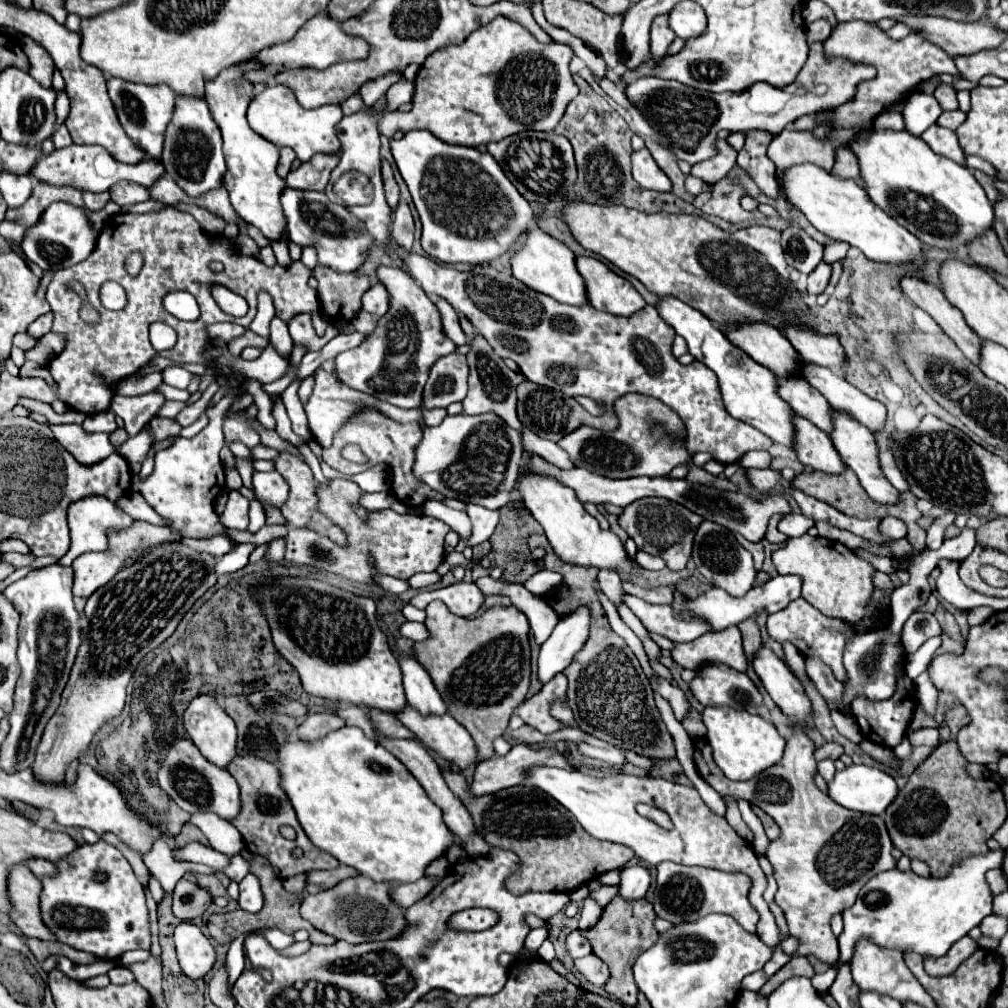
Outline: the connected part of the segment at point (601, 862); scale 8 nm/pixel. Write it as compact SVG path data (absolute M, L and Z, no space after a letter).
M442 770L442 776L450 790L464 802L472 814L476 832L494 848L504 848L520 858L522 868L506 880L506 888L512 894L526 892L572 892L608 870L626 866L634 852L624 844L612 844L592 838L578 822L560 806L552 796L536 790L536 786L512 786L496 792L494 796L474 798L468 792L468 784L460 772Z

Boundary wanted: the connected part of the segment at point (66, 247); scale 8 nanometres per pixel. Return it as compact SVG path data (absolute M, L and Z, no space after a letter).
M56 202L44 210L40 220L26 230L22 250L30 262L38 264L44 272L62 270L86 260L96 246L96 234L82 208L70 206L66 202Z

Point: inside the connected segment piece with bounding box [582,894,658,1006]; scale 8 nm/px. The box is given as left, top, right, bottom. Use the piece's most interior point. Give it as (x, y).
(626, 929)

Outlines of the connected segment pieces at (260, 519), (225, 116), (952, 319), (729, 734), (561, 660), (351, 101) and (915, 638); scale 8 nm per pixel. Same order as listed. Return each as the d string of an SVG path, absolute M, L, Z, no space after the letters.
M252 500L252 506L250 506L250 524L248 524L248 532L256 534L262 526L266 524L266 518L264 518L264 512L260 510L260 504L256 500Z
M218 74L214 80L206 82L204 98L210 106L212 118L216 120L222 138L224 138L224 156L226 156L226 176L224 188L228 190L230 202L234 210L252 226L256 226L270 242L288 240L286 218L280 206L280 194L286 188L286 182L276 174L278 166L278 148L272 142L260 138L252 128L248 128L247 112L248 102L256 96L256 88L244 76L236 74Z
M904 276L900 280L902 292L924 312L928 312L936 324L954 340L954 344L962 350L962 354L978 364L980 358L980 338L974 334L974 330L968 328L958 308L954 308L942 290L936 284L930 284L916 276Z
M714 706L704 708L702 722L708 730L706 740L712 746L714 760L724 776L730 780L748 780L760 770L776 764L784 754L784 738L778 734L774 724L764 720L762 716L754 716L744 710L732 710L730 706Z
M580 606L576 612L560 618L552 636L542 644L538 656L538 680L540 684L550 682L560 674L574 658L574 654L584 646L590 628L590 612Z
M358 94L350 96L350 98L348 98L346 102L342 102L340 106L342 106L344 114L354 114L356 110L362 110L362 108L364 108L364 104L362 104L362 100L360 100L360 96L358 96Z
M914 612L906 624L904 624L904 632L902 632L902 640L904 640L904 648L908 654L916 652L928 638L932 636L940 636L942 628L936 620L934 614L930 612Z

